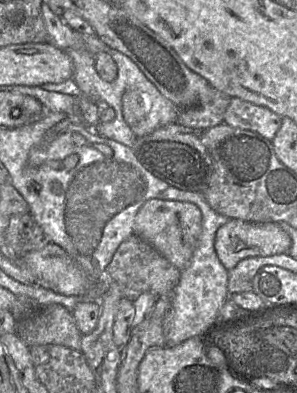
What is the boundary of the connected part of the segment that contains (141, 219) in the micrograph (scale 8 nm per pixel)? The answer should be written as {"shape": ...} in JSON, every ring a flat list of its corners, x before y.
{"shape":[[151,199,138,211,134,222,134,233,152,247,180,271,191,261,202,229,202,215,197,206,187,202]]}

